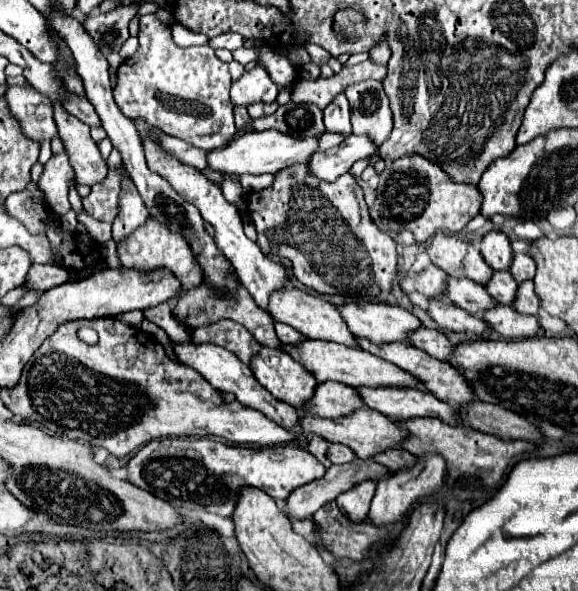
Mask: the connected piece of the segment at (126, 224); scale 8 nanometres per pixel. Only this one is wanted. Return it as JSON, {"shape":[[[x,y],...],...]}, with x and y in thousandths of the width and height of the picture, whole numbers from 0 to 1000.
{"shape":[[[209,284],[213,291],[213,311],[216,311],[216,325],[209,325],[209,345],[206,345],[206,359],[202,359],[202,372],[196,372],[196,406],[206,409],[216,399],[223,399],[237,382],[244,382],[254,365],[258,355],[251,352],[230,305],[220,298],[216,284]]]}

